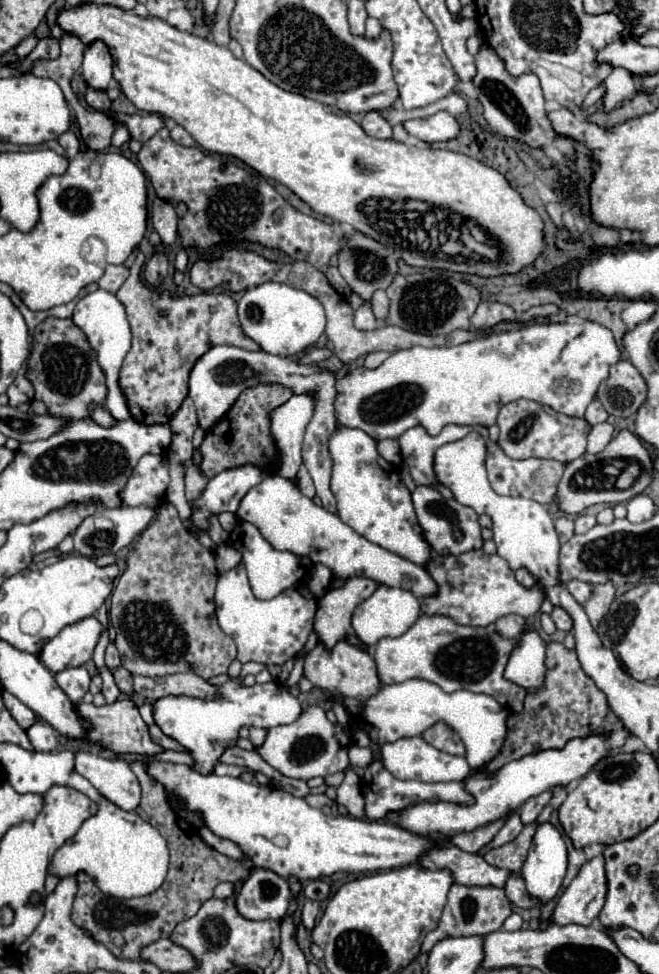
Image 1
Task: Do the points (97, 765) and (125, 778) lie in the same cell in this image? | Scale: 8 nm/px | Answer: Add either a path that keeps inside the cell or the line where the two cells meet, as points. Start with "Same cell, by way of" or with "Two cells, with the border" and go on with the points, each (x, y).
Same cell, by way of (111, 768)

